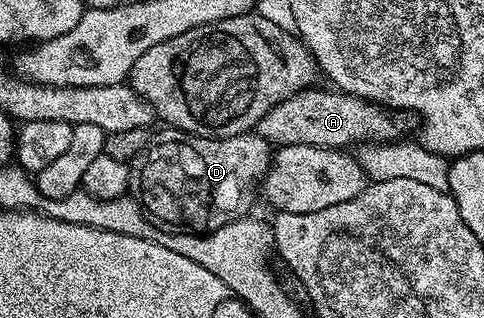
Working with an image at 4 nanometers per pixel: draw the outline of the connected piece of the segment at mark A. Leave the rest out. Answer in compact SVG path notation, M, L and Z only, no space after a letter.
M311 86L305 92L297 92L289 96L284 102L272 106L258 122L257 135L271 144L271 146L296 146L307 144L317 148L336 148L339 150L349 149L349 144L365 146L371 142L376 144L389 144L397 141L398 136L405 130L406 124L402 120L394 120L395 113L382 107L381 104L373 104L371 100L361 100L341 90L329 90L320 92L316 86Z

